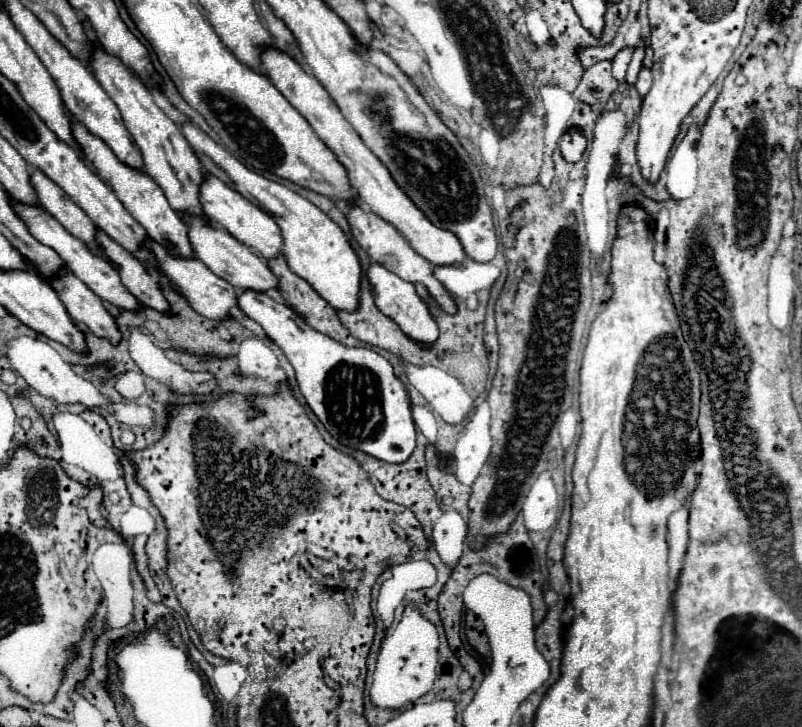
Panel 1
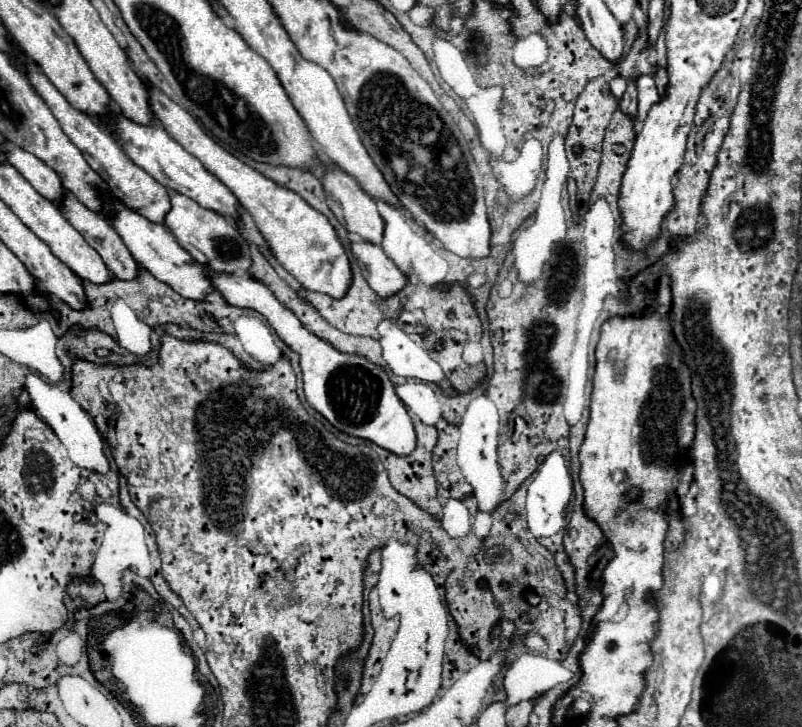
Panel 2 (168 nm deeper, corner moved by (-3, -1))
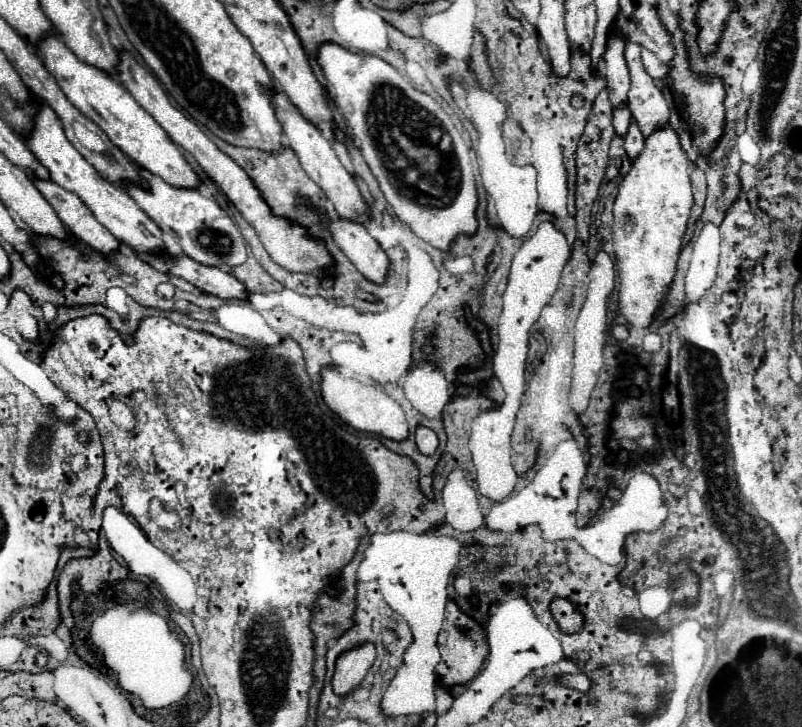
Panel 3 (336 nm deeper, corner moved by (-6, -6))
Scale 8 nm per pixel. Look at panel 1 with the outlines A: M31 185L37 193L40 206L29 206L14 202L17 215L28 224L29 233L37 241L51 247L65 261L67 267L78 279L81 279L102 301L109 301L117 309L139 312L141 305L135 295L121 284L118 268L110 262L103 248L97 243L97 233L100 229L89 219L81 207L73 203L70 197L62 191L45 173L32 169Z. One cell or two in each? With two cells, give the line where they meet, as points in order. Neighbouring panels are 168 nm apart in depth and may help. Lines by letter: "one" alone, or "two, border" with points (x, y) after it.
A: two, border (39, 207), (44, 208), (94, 254), (109, 262)

